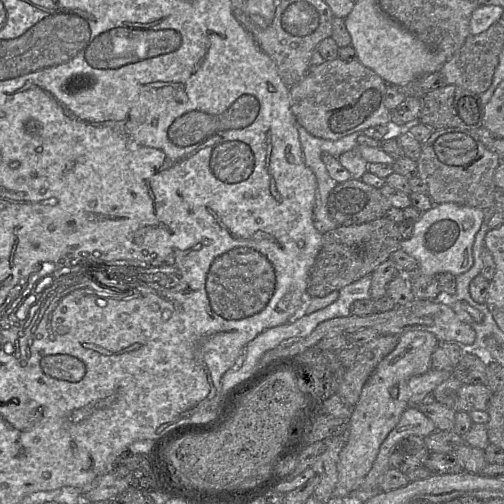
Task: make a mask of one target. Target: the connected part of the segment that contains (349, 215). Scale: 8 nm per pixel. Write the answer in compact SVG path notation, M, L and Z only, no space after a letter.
M354 178L338 183L330 192L327 202L328 214L338 227L385 217L390 207L389 200L379 189Z

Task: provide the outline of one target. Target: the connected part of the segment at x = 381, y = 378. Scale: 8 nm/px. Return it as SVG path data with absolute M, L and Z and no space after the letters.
M413 330L399 336L395 349L385 356L366 381L352 409L349 437L338 459L338 481L332 502L349 502L360 492L360 486L378 455L383 441L397 425L409 406L408 381L431 369L432 354L440 341L431 332Z

